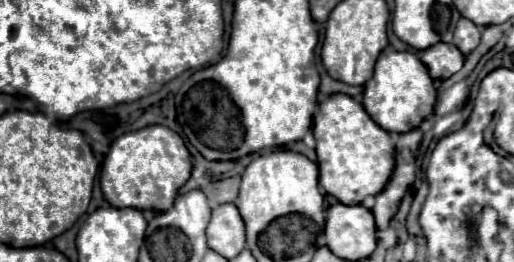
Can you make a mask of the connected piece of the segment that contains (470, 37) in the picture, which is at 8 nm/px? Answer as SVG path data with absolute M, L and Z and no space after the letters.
M461 18L457 22L453 44L467 56L471 50L475 50L479 46L479 40L481 40L481 28L475 26L471 20Z

